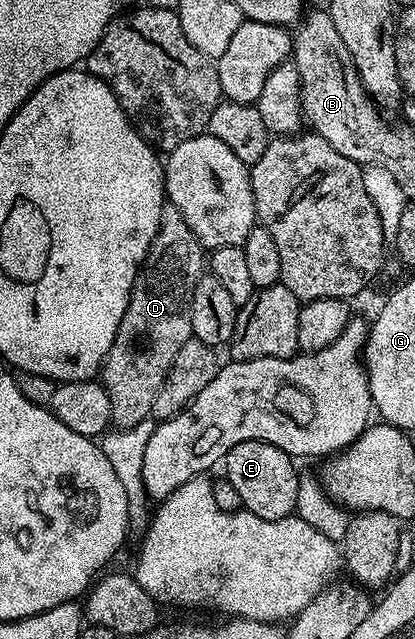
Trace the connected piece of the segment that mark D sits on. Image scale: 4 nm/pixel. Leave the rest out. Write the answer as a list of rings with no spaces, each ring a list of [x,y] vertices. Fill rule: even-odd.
[[[164,206],[161,225],[135,278],[129,305],[121,317],[115,343],[101,368],[101,382],[111,401],[111,422],[116,428],[132,427],[151,414],[153,397],[165,381],[181,345],[193,338],[191,306],[193,289],[205,274],[205,248],[185,225],[173,206]]]

